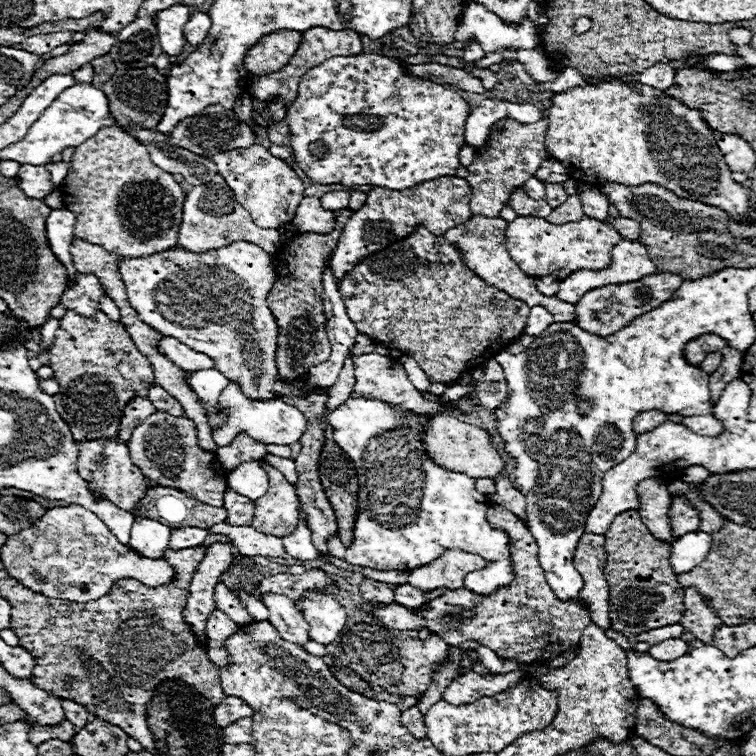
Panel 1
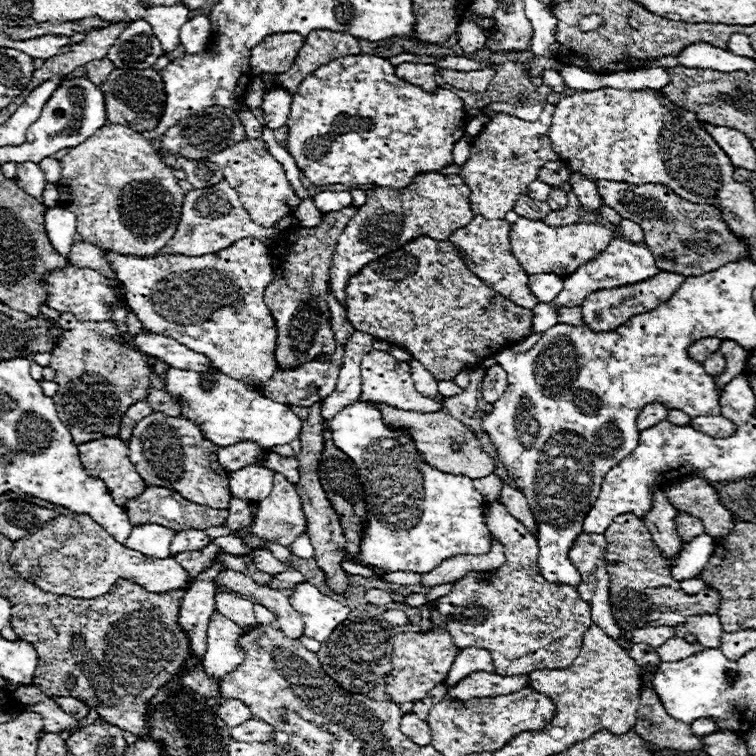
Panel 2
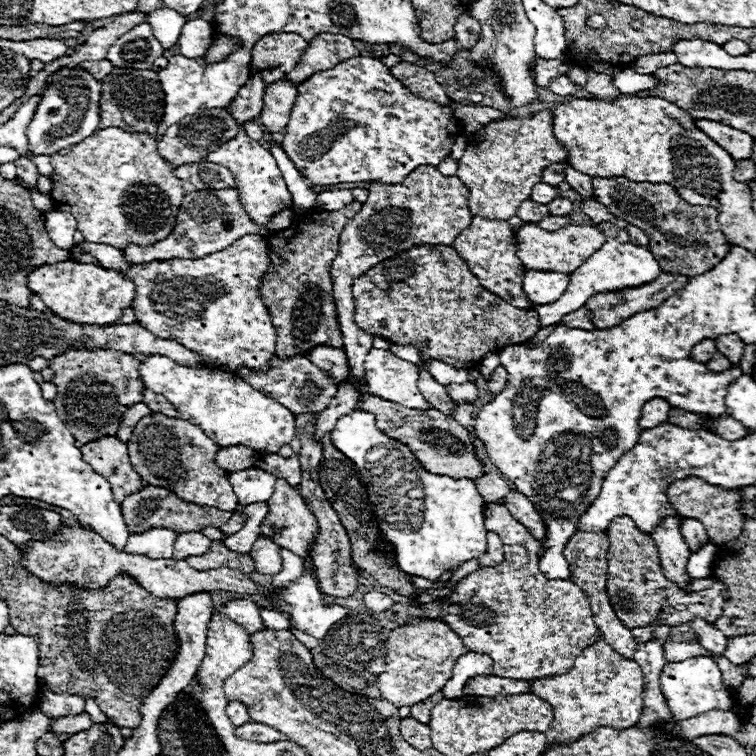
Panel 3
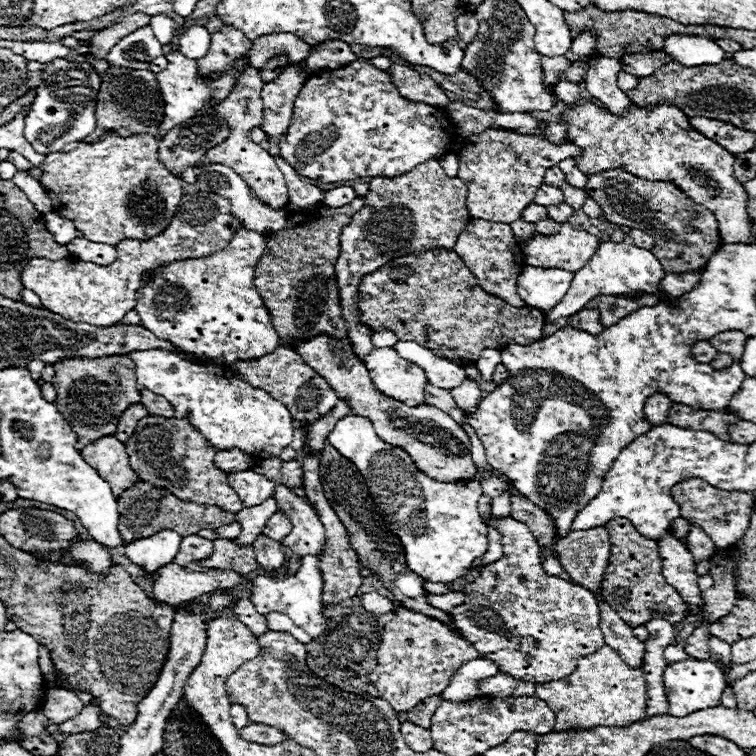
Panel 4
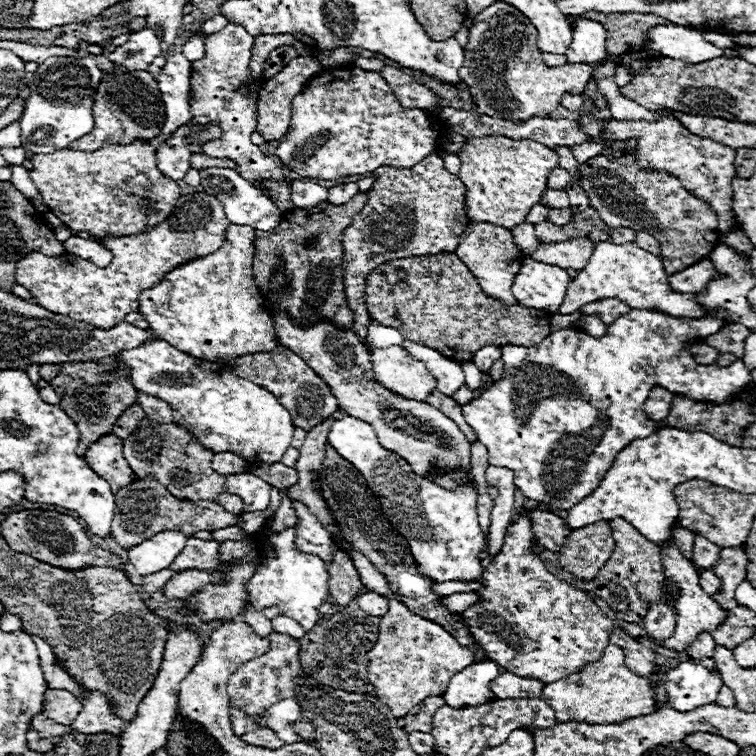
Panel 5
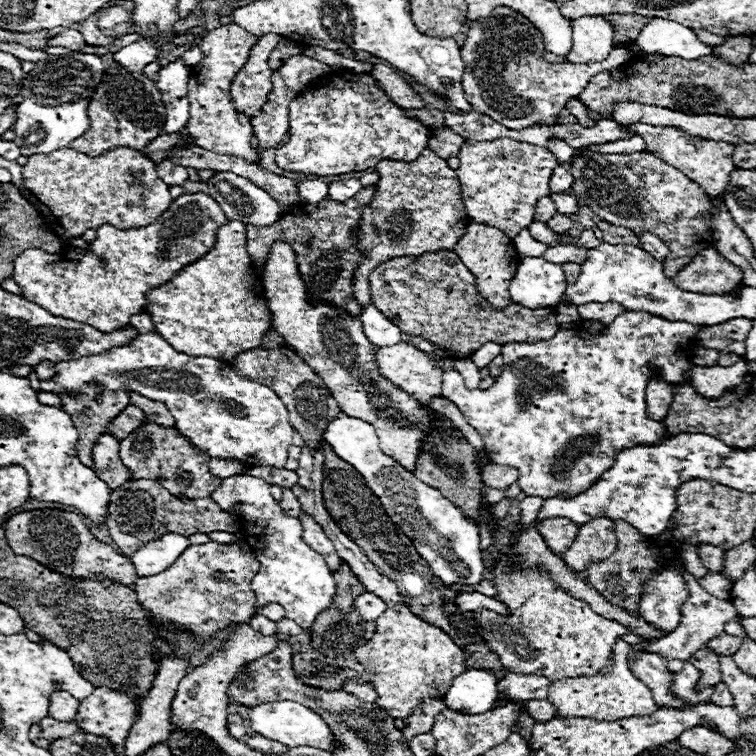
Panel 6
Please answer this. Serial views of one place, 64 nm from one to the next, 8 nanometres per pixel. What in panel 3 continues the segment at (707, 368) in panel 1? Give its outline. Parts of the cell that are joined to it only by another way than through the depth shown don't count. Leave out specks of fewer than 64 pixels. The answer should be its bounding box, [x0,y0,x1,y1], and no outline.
[706,352,730,372]

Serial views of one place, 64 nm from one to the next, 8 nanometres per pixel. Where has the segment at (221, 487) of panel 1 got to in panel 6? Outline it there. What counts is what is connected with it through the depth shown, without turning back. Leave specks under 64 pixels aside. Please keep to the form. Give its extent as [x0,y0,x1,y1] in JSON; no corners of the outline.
[120,422,222,500]

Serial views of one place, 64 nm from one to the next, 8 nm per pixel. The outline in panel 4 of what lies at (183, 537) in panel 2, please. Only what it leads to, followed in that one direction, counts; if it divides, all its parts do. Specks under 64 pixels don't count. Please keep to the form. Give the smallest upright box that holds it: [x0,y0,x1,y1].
[174,534,214,566]

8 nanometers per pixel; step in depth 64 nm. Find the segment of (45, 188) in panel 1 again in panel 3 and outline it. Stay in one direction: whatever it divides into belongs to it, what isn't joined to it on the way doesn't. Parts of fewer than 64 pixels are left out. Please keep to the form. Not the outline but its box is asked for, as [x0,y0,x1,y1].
[14,158,40,190]

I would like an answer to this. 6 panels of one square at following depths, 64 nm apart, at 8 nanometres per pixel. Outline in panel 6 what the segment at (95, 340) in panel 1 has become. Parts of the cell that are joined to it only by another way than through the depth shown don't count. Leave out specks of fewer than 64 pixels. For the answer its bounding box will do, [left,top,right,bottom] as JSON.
[60,382,130,468]

